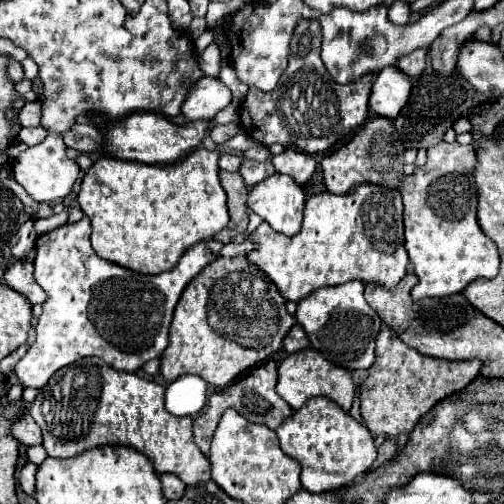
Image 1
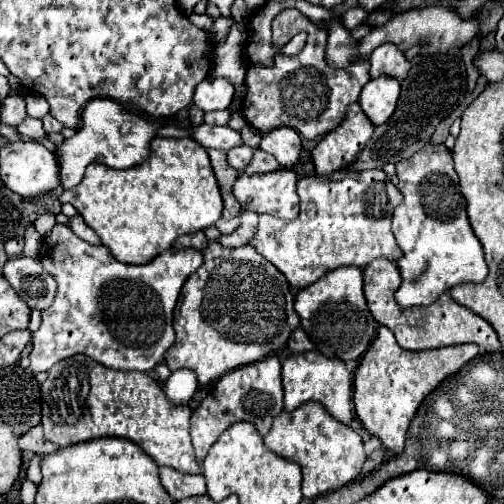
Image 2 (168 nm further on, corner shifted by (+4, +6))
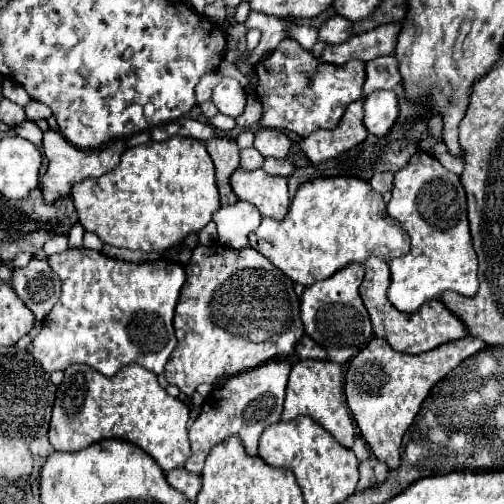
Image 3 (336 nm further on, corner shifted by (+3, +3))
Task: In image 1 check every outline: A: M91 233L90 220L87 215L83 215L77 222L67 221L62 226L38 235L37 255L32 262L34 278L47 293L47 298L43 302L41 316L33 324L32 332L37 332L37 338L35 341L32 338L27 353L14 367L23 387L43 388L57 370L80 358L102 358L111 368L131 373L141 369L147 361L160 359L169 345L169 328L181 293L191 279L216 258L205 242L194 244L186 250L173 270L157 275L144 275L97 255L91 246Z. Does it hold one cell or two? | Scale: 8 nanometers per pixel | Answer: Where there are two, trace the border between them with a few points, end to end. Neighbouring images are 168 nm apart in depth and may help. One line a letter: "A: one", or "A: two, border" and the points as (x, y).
A: one

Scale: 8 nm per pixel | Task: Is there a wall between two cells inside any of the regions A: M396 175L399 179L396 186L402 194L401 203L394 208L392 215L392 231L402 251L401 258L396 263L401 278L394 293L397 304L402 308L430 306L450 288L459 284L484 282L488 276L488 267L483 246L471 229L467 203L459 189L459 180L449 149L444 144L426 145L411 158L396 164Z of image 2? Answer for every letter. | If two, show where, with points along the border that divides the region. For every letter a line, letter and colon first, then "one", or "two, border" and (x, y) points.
A: one

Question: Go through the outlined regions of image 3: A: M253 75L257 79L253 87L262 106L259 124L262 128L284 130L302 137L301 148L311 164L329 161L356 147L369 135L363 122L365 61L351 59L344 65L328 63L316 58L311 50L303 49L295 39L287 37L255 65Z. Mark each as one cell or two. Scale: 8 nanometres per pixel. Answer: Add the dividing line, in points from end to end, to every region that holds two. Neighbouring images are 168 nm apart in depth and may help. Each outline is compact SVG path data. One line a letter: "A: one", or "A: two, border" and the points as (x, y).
A: two, border (361, 99), (354, 100), (345, 109), (334, 127), (316, 129), (302, 138)

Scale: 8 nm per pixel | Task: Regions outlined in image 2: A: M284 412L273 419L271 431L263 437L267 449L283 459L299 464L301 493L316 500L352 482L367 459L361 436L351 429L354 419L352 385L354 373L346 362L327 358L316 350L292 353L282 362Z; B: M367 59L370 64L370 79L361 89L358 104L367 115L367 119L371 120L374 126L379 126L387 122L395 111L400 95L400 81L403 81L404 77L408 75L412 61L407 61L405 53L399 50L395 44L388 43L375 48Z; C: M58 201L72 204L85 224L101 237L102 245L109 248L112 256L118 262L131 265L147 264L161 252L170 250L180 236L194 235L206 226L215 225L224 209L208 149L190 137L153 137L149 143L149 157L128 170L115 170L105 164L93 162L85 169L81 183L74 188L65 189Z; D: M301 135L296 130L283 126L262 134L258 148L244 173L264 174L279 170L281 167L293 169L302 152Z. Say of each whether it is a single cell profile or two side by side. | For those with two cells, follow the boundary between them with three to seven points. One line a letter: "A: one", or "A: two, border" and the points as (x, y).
A: two, border (284, 411), (294, 409), (305, 402), (318, 402), (335, 419), (349, 427)
B: two, border (370, 79), (376, 76), (388, 75), (399, 81)
C: one
D: two, border (258, 148), (270, 153), (282, 166)

